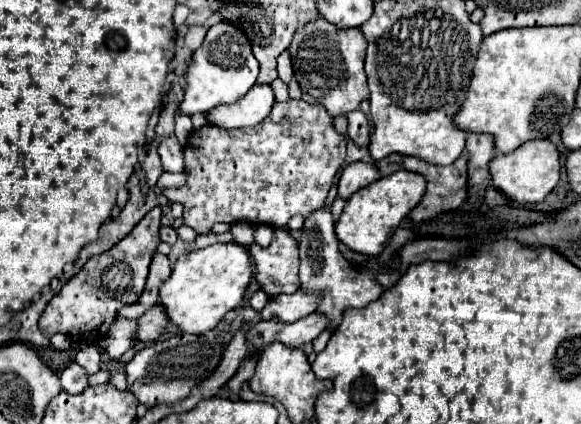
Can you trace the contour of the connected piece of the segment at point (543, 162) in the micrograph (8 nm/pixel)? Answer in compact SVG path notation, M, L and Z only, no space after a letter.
M534 138L510 154L500 154L490 160L492 186L506 198L518 202L542 202L560 180L560 152L546 138Z

